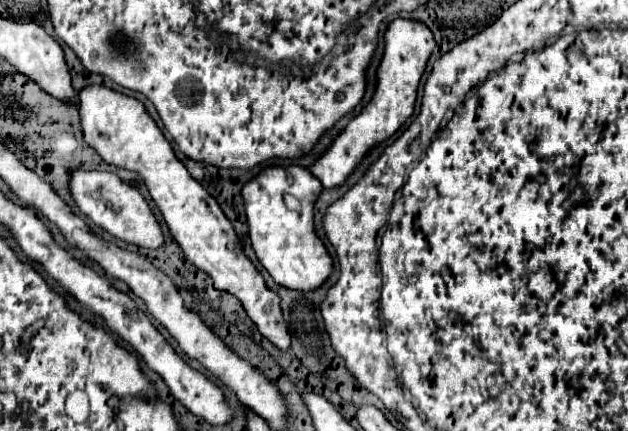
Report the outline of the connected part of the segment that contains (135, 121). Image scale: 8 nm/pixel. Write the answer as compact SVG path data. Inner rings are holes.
M88 85L78 91L78 99L84 141L106 163L134 171L144 179L152 201L164 217L170 235L184 251L184 257L194 263L196 269L208 273L216 289L236 295L250 319L256 323L258 331L278 349L286 351L290 347L290 335L282 319L282 311L278 311L278 297L268 291L262 275L242 253L238 235L222 213L218 201L214 201L214 197L210 197L210 193L206 193L206 189L194 181L194 177L190 177L154 119L148 115L146 107L138 99L118 93L106 85ZM268 303L270 311L266 311Z

